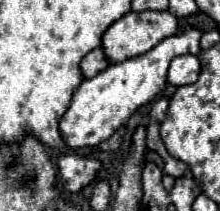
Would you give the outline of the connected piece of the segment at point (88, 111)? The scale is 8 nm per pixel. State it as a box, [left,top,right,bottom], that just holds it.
[58,27,202,149]

